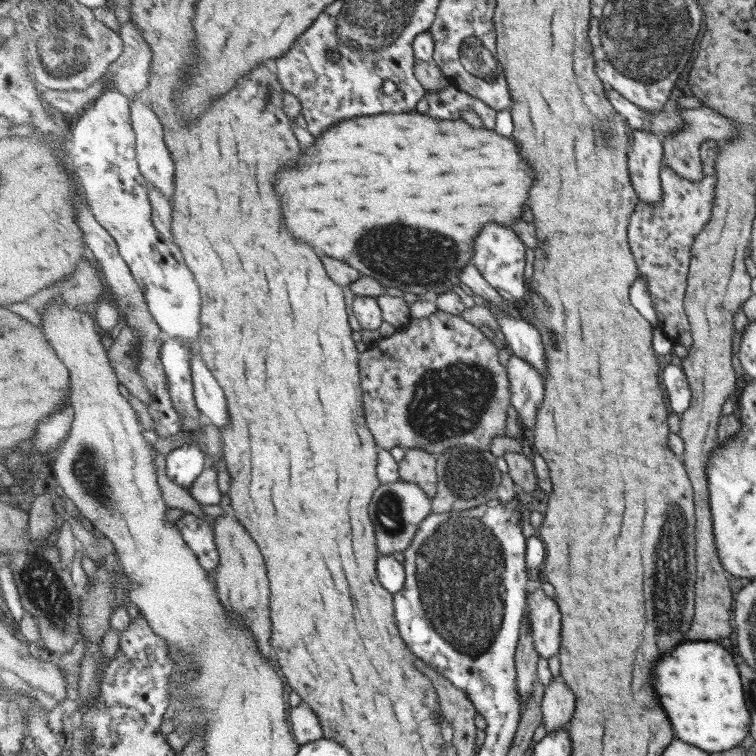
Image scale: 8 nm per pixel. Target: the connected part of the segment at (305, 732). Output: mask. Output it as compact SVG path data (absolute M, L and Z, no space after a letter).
M305 701L290 709L290 722L296 742L307 745L324 738L324 730L317 713Z

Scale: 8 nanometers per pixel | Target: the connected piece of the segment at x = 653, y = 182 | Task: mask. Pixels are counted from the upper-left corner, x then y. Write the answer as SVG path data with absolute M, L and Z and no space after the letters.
M634 130L633 147L629 152L629 171L633 186L640 198L640 203L657 204L663 198L663 186L661 186L661 169L664 168L664 142L657 134L643 130Z

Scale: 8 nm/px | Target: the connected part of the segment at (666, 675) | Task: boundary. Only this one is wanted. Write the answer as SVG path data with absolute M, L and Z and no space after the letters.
M687 641L686 644L681 644L681 648L665 656L665 660L659 662L655 672L657 672L655 688L661 696L663 706L667 708L673 720L673 728L677 728L677 739L686 744L693 744L708 754L729 751L731 748L738 747L745 738L745 734L749 732L751 720L749 720L749 712L743 700L741 678L731 660L731 654L725 648L721 648L715 642Z

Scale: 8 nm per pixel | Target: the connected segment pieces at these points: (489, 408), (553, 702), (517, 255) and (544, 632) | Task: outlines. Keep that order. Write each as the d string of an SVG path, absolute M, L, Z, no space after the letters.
M438 310L427 318L412 317L406 329L396 330L376 343L374 348L360 353L360 368L364 412L379 448L421 448L438 455L448 448L465 444L489 451L497 436L507 436L509 406L512 406L507 366L501 364L497 344L479 327L459 315Z
M561 674L557 678L551 678L542 706L546 734L570 726L577 710L576 702L575 693Z
M487 224L485 232L481 232L481 236L477 238L476 250L472 263L505 300L516 303L527 294L528 284L525 282L527 246L512 228L509 230L507 226L501 224Z
M535 588L528 592L528 607L531 616L532 634L537 653L545 658L558 657L562 648L562 613L560 605Z

